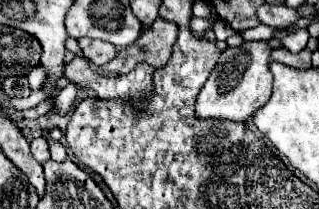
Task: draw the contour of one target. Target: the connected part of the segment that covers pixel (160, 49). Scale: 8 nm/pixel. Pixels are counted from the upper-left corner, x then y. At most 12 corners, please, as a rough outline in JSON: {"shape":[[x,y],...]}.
{"shape":[[162,18],[144,28],[132,46],[100,70],[130,72],[140,62],[162,68],[172,54],[178,26]]}

